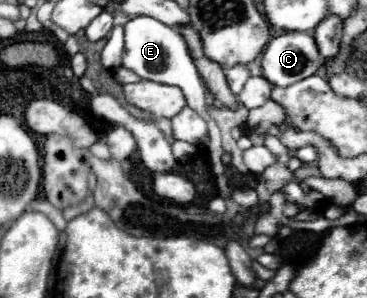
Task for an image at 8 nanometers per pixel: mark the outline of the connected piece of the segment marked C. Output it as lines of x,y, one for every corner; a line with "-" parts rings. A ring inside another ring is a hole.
283,32
269,40
263,52
263,78
273,86
291,86
313,76
323,64
315,38
307,32

